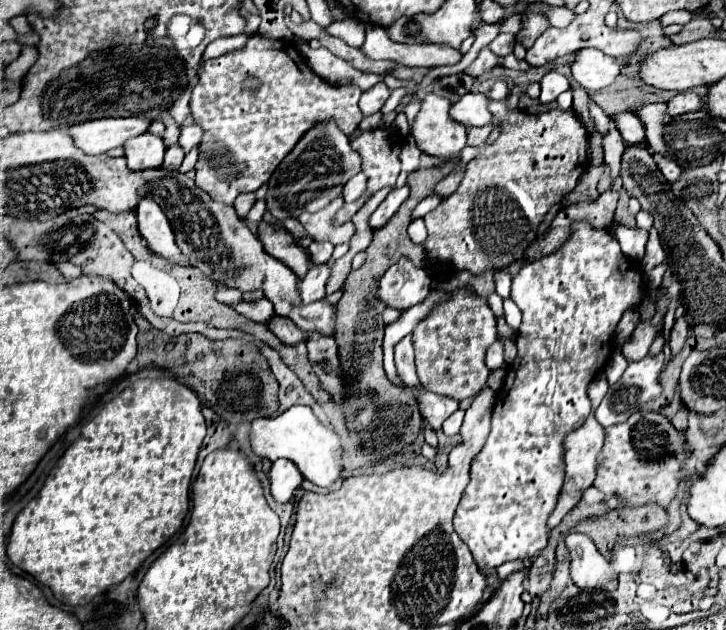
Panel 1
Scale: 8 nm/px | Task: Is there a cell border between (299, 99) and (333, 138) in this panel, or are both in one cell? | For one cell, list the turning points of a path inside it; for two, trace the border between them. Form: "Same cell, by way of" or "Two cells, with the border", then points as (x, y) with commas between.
Two cells, with the border (303, 133), (307, 132), (308, 128), (311, 128), (315, 123), (326, 122), (326, 120), (335, 118), (340, 130), (343, 130), (351, 137)

